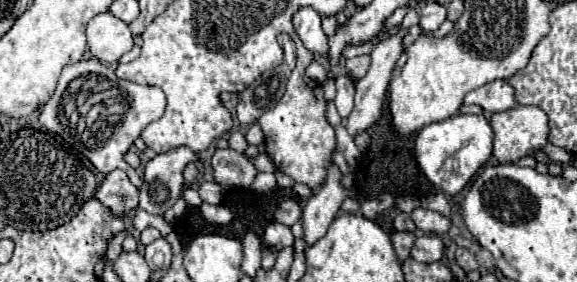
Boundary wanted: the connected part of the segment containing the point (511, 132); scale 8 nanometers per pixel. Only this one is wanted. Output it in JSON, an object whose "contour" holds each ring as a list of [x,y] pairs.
{"contour":[[[516,105],[510,111],[494,113],[490,125],[494,129],[494,157],[500,163],[516,163],[548,143],[548,117],[538,107]]]}

